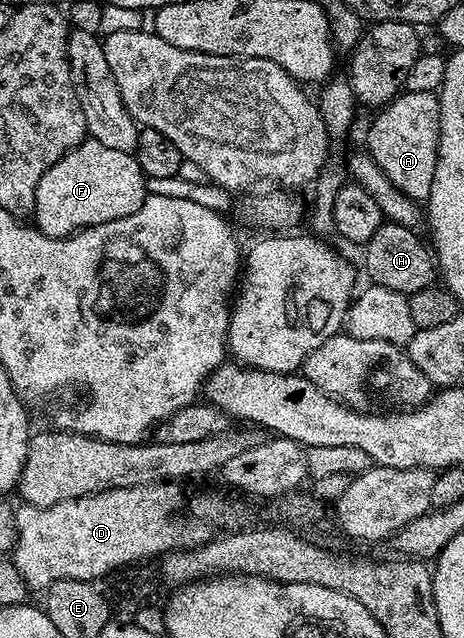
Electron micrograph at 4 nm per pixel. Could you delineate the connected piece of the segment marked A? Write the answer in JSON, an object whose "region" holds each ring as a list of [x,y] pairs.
{"region":[[[401,91],[390,103],[384,105],[375,113],[372,125],[368,128],[368,155],[378,162],[378,166],[390,178],[390,182],[402,194],[406,194],[417,202],[427,201],[430,186],[434,186],[434,170],[436,169],[436,155],[440,145],[440,97],[436,92]]]}

